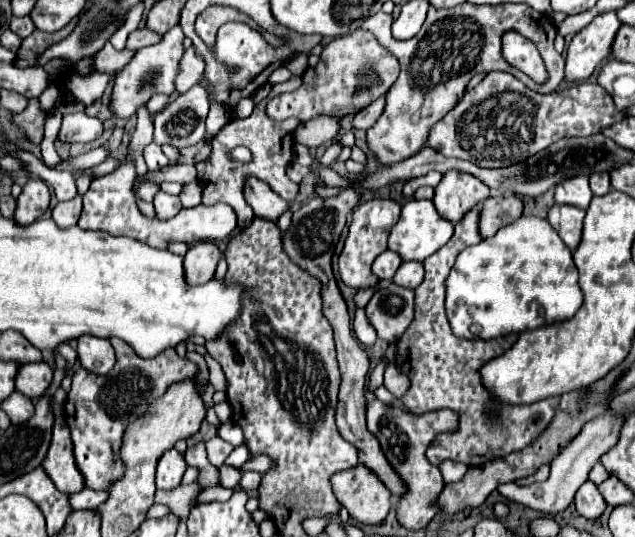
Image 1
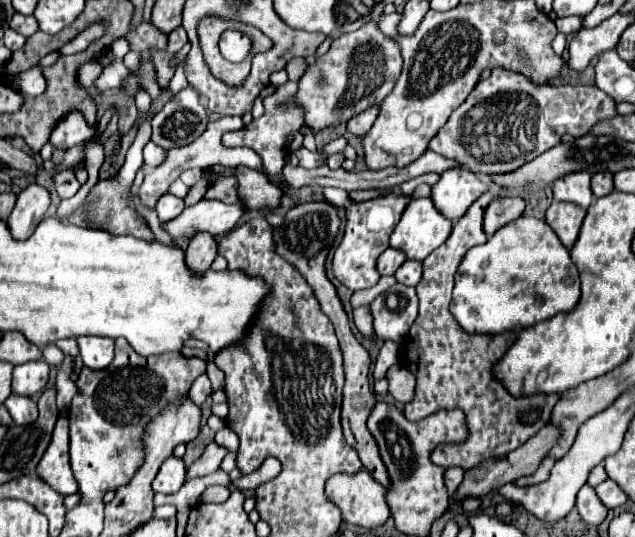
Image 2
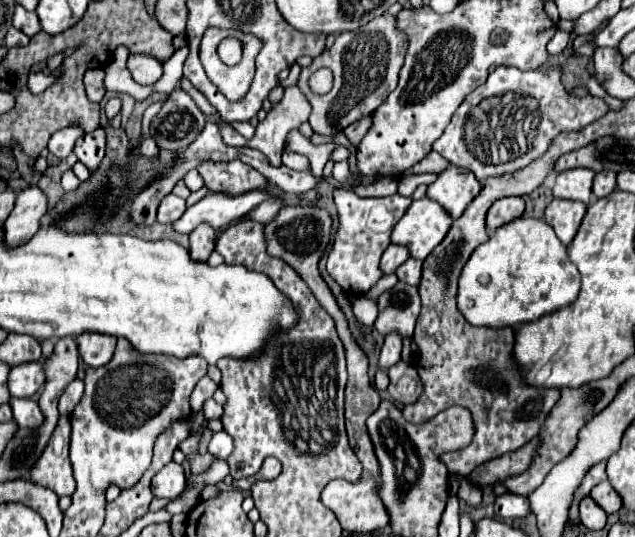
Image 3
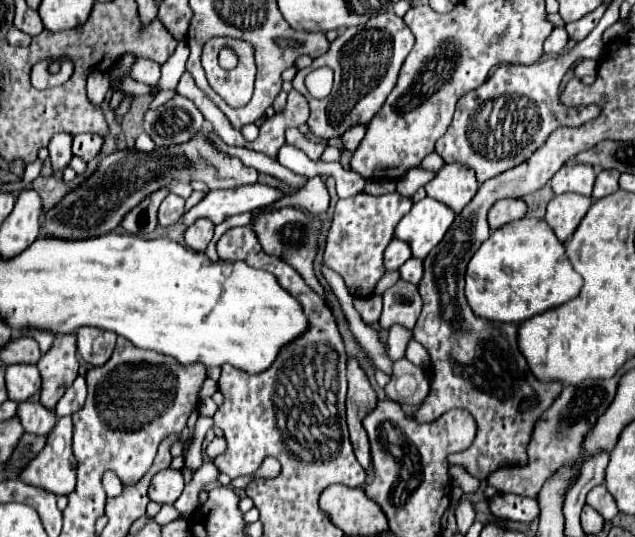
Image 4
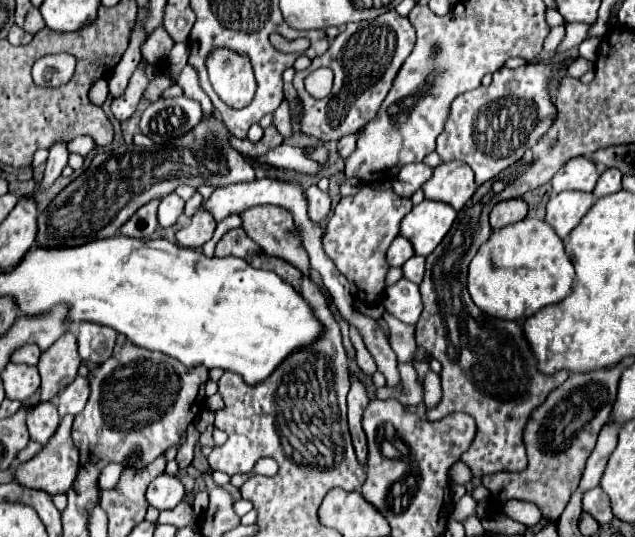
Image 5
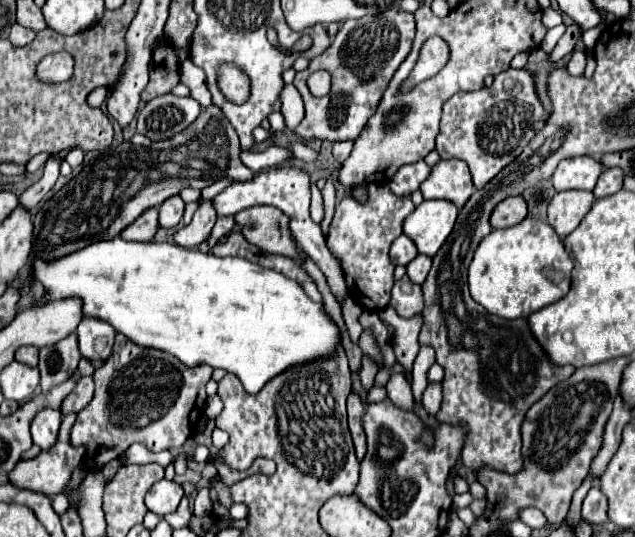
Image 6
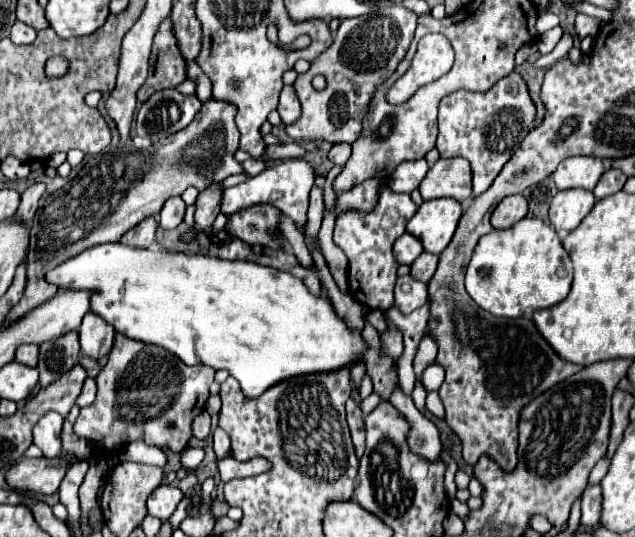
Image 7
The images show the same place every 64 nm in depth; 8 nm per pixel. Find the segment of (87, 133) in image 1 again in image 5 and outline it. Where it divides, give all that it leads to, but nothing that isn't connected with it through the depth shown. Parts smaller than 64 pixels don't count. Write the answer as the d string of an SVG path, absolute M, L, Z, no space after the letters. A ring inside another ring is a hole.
M58 142L50 148L50 156L48 156L48 162L46 162L46 170L44 170L44 178L40 182L40 190L46 190L50 188L56 178L62 174L62 168L68 164L68 150L66 150L66 144L64 142Z

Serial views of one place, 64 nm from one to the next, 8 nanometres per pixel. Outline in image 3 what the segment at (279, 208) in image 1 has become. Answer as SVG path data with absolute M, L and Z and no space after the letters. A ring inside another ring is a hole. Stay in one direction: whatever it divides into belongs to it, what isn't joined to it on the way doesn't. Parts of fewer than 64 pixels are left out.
M206 160L196 170L206 182L206 188L210 192L222 190L238 196L250 190L266 190L266 184L268 184L268 180L260 172L242 164L240 160L232 160L232 162Z

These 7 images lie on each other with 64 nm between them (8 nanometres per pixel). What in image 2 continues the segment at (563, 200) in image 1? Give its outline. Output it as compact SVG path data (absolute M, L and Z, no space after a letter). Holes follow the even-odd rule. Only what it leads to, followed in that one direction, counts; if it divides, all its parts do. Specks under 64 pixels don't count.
M570 172L570 176L562 176L554 182L554 200L572 202L582 208L592 204L592 190L590 190L590 172Z

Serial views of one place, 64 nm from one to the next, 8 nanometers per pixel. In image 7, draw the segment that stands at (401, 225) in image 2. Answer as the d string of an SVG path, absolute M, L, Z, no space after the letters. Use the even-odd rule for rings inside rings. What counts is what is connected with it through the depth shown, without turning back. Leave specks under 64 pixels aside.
M452 198L422 202L408 222L408 232L422 240L426 252L440 254L450 244L462 212L462 204Z

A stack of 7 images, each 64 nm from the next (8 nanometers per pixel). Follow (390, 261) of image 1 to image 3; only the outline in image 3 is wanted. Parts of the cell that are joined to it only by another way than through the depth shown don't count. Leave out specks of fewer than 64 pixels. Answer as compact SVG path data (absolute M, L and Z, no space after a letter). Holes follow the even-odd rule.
M390 244L390 246L386 248L386 252L382 254L380 268L382 268L384 274L392 274L392 272L396 272L396 268L398 268L400 264L404 264L408 258L410 258L410 254L408 254L408 248L406 248L406 246Z

